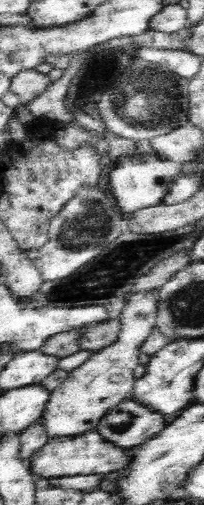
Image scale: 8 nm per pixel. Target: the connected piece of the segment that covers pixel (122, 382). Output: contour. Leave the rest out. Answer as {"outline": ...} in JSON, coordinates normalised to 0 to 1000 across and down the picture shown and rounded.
{"outline":[[[750,582],[632,594],[588,624],[598,653],[583,675],[544,687],[461,697],[412,721],[348,733],[294,764],[245,776],[191,830],[230,873],[377,865],[466,851],[525,816],[647,774],[667,756],[676,695],[701,673],[740,659],[740,648],[760,644],[765,590],[770,584]]]}

